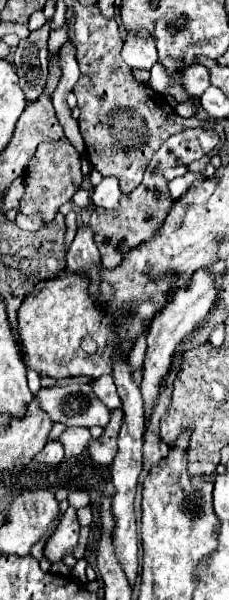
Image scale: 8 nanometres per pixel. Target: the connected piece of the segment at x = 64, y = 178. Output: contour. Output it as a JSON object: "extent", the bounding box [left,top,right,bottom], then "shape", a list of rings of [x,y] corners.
{"extent":[21,138,83,222],"shape":[[[67,138],[59,142],[43,142],[37,146],[35,156],[29,162],[29,168],[25,172],[25,182],[27,182],[27,194],[21,200],[21,212],[23,214],[33,214],[33,212],[43,212],[43,220],[51,222],[55,214],[59,212],[59,206],[69,202],[71,196],[79,190],[83,182],[81,174],[81,156],[79,152],[71,146]]]}

